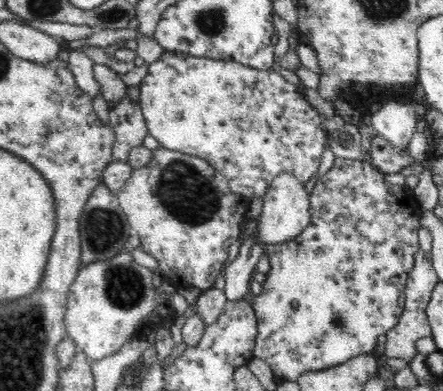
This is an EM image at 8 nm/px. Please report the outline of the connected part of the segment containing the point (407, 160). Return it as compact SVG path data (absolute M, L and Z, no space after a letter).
M378 134L370 140L370 143L372 162L384 175L401 172L405 167L417 164L415 158L409 155L408 149L392 146L388 140Z

